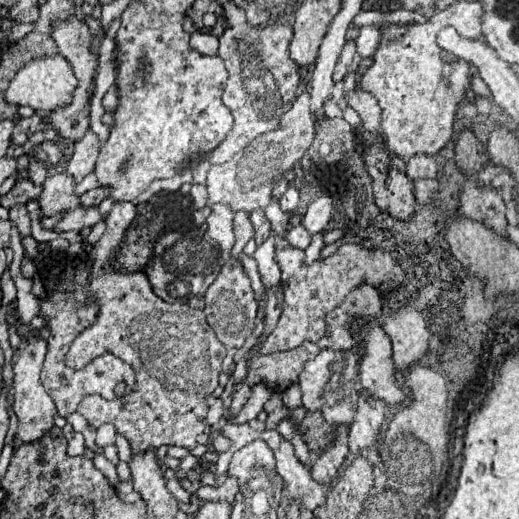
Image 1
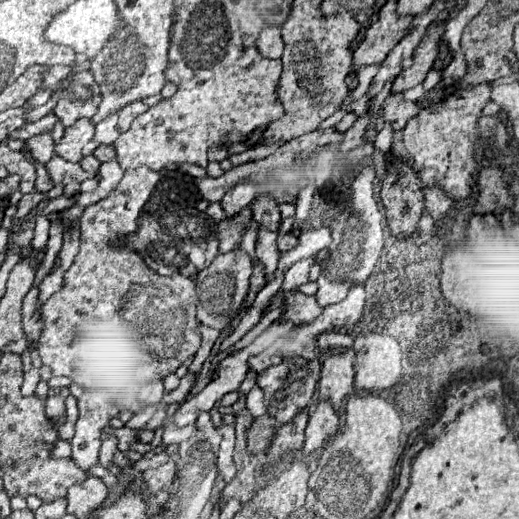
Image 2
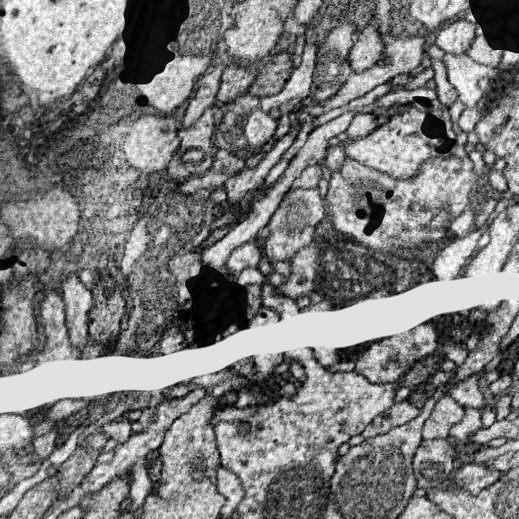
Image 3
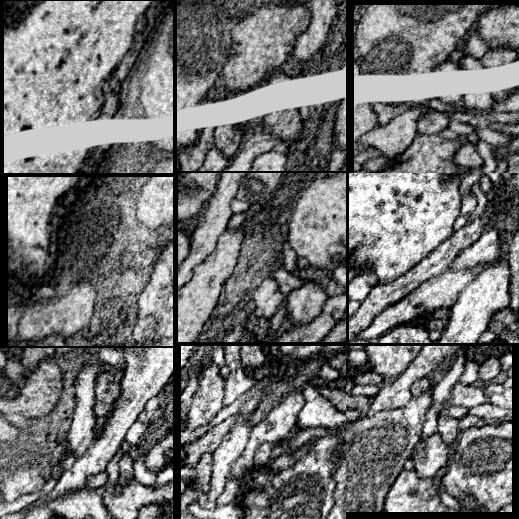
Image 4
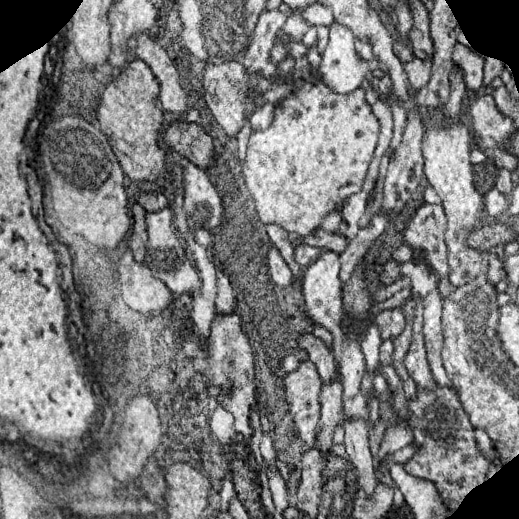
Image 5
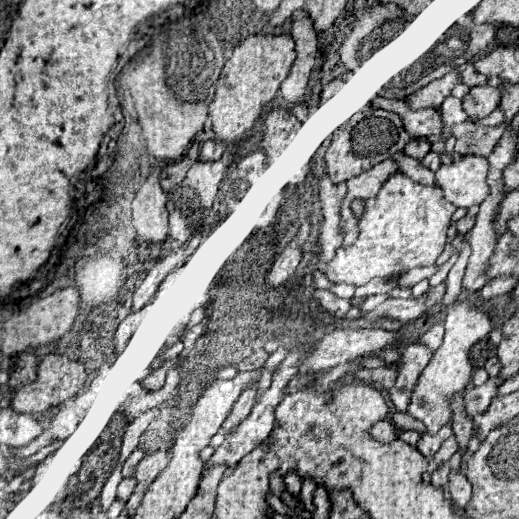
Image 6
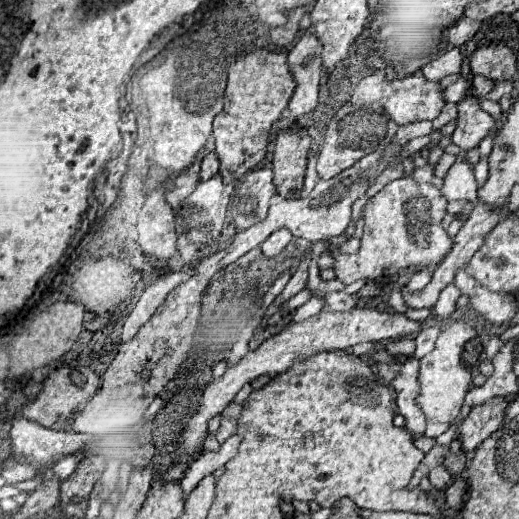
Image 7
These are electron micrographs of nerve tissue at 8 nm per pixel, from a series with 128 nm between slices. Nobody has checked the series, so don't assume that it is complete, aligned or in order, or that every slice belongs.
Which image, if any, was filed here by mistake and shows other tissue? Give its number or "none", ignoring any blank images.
none

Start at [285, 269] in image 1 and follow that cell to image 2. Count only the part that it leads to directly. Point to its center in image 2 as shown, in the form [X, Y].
[301, 308]

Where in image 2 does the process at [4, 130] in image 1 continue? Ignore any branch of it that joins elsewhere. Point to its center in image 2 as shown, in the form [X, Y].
[15, 95]

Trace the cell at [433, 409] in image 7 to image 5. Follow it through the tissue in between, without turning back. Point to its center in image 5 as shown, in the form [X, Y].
[446, 150]

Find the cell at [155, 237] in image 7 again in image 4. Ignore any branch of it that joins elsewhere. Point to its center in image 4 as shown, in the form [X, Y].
[159, 205]

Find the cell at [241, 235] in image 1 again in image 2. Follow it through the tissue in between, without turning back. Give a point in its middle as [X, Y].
[229, 229]

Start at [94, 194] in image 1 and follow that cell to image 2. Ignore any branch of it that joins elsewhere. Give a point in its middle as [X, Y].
[106, 152]

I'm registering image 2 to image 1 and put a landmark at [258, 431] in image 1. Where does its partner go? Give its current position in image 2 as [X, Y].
[210, 424]

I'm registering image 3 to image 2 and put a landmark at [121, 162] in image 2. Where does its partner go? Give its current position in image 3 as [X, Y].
[391, 388]

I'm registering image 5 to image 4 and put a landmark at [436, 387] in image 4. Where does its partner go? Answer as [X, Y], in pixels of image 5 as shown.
[479, 232]

